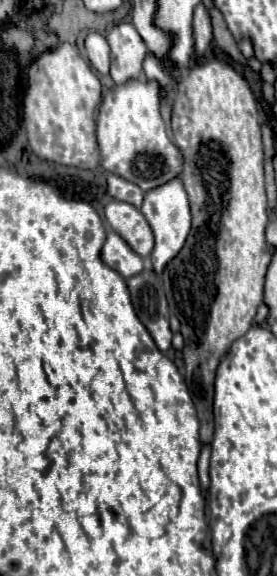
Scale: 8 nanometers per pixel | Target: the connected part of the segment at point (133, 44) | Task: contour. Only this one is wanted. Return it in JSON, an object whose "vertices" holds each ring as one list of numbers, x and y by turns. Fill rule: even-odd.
{"vertices":[[119,23,107,33,111,47,111,79,115,85,141,77,147,45,131,23]]}

